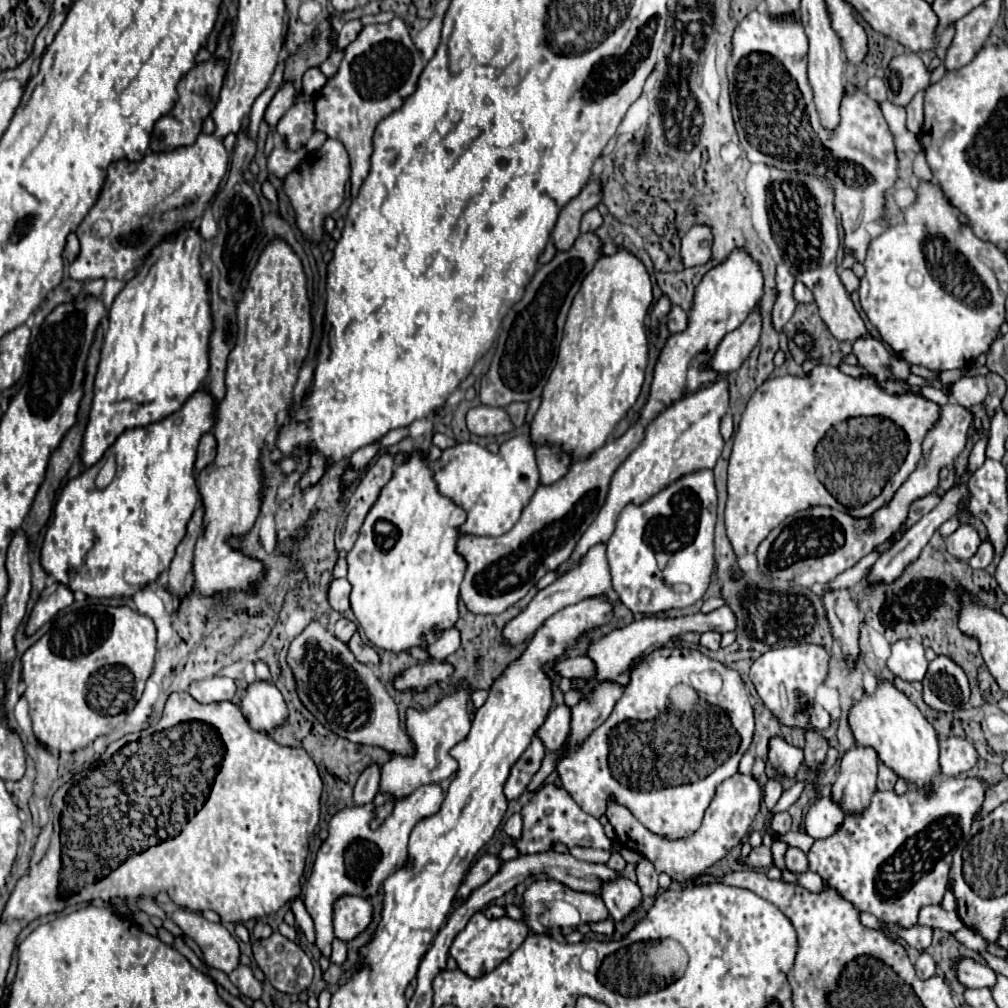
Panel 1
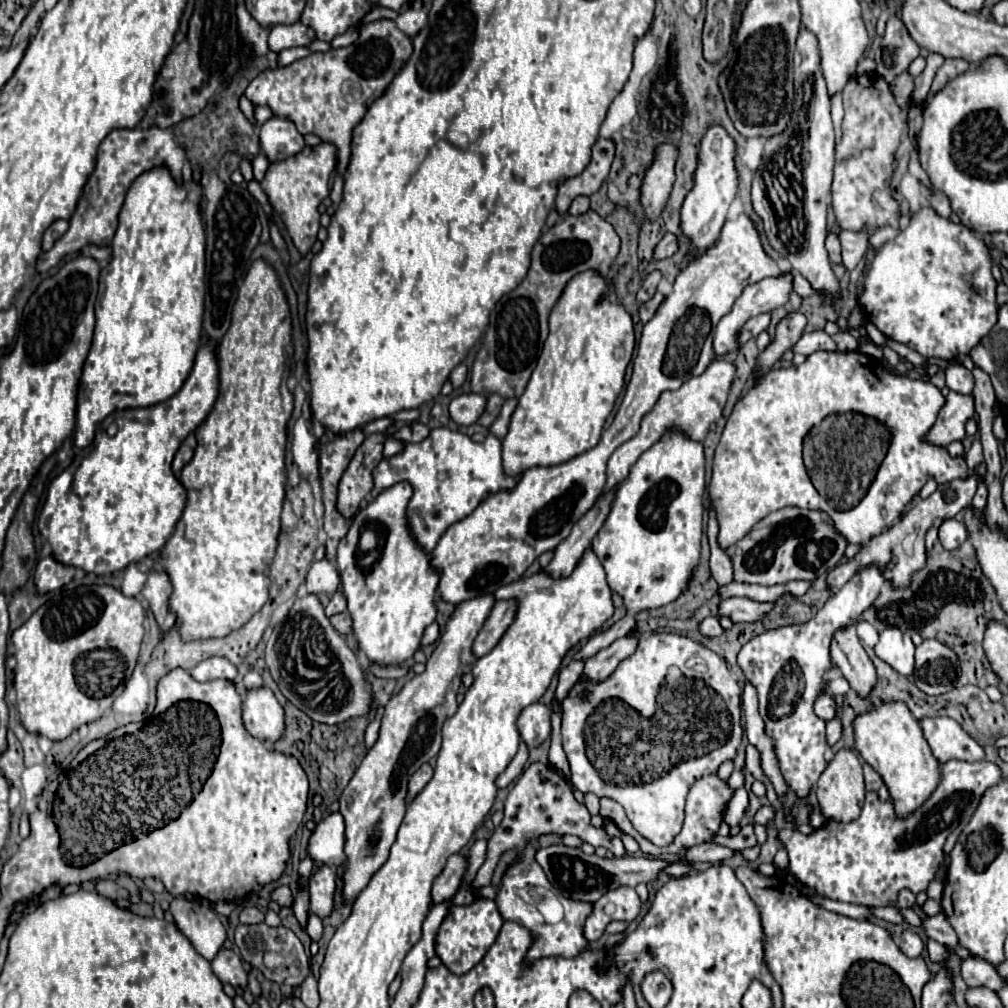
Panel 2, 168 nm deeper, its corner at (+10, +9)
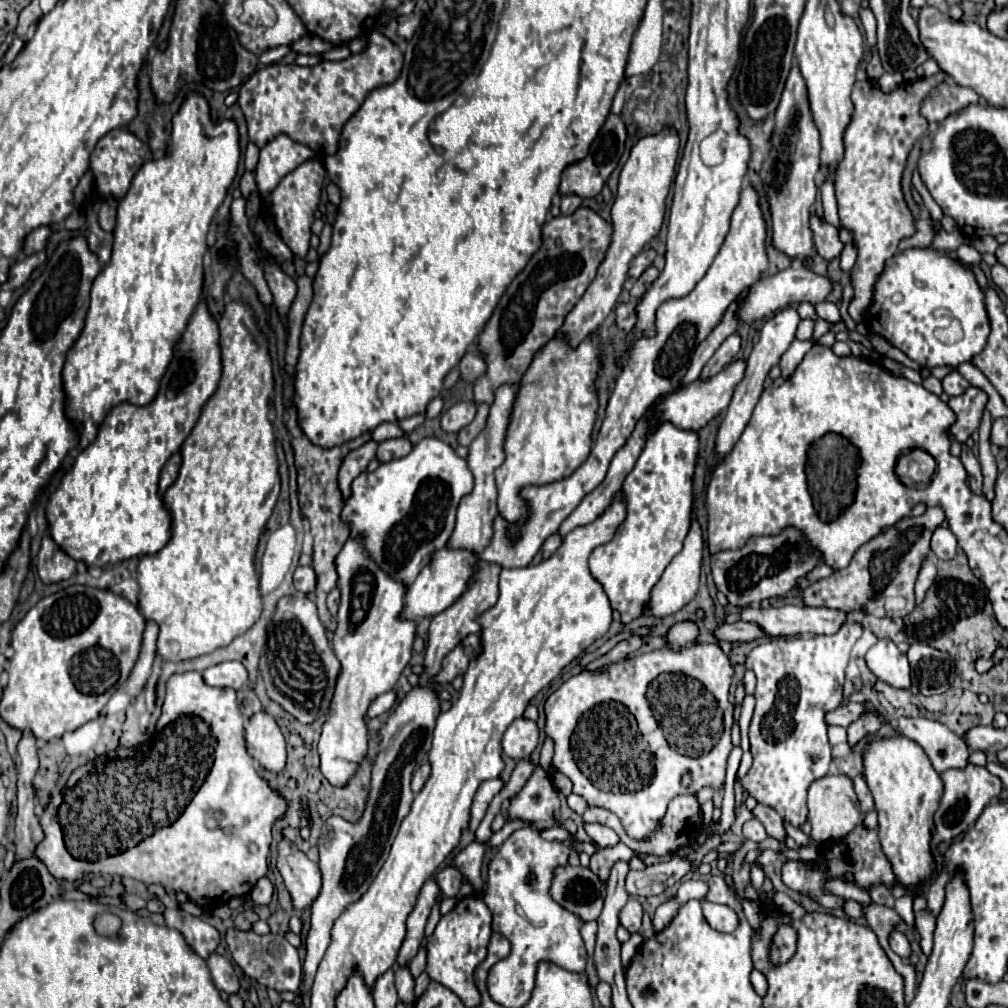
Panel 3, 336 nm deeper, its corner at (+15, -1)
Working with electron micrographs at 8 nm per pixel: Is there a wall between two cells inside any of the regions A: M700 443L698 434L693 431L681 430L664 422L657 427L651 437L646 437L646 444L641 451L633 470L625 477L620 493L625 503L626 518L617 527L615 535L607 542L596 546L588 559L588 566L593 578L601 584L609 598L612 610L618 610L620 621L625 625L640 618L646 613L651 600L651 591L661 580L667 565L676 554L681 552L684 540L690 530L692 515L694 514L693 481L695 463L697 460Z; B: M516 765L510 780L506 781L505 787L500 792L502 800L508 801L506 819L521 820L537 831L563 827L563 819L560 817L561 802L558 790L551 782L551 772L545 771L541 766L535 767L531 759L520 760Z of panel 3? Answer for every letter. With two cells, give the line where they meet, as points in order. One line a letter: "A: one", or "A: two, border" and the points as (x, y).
A: one
B: two, border (536, 767), (520, 788), (507, 800)

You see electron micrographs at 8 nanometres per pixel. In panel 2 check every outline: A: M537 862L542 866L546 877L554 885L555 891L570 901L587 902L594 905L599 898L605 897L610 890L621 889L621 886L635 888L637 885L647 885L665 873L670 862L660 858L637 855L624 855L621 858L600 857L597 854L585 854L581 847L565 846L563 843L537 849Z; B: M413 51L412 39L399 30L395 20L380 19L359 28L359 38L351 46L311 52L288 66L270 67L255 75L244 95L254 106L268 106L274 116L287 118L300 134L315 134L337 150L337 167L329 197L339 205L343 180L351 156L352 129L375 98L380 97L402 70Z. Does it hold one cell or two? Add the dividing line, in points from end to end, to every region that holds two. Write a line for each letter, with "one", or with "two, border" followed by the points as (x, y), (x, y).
A: one
B: one

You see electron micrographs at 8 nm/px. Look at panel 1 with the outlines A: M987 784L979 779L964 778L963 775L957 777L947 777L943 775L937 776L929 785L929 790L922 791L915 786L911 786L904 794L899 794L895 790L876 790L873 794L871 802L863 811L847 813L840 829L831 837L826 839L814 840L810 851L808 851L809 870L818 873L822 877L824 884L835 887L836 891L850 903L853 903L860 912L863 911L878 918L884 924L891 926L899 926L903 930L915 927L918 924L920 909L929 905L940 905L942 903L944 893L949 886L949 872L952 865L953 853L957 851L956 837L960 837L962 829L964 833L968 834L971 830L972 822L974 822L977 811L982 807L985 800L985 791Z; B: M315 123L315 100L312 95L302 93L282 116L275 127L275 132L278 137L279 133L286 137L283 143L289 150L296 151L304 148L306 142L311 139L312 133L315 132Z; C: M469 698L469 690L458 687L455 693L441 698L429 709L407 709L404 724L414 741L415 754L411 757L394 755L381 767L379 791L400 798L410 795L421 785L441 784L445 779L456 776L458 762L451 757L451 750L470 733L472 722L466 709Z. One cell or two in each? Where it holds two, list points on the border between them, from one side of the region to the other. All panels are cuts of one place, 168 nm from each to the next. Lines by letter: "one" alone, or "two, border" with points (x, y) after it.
A: one
B: one
C: one

